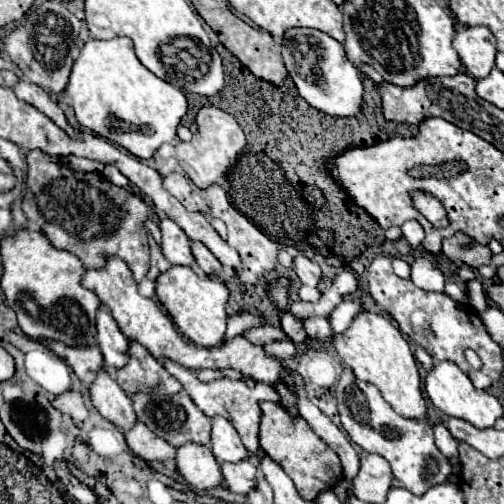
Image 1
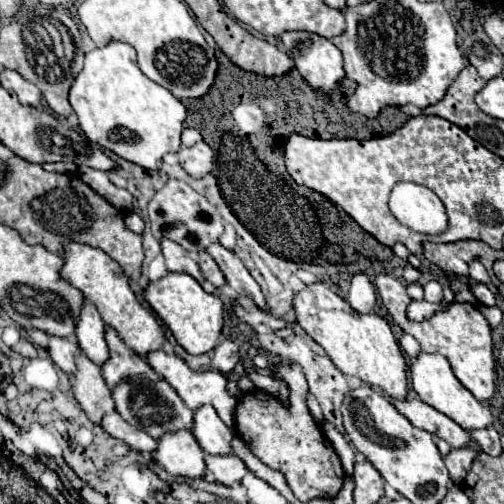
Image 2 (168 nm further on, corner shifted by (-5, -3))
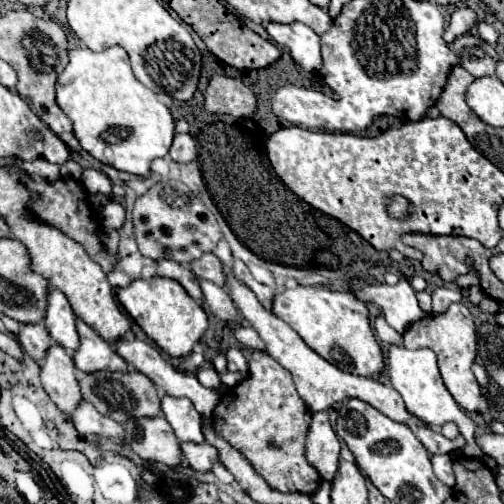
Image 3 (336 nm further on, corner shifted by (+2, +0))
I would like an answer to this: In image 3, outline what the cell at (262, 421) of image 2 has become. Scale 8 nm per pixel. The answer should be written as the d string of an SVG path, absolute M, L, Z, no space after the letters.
M264 351L252 353L248 369L248 379L228 389L214 409L216 433L236 447L272 489L312 495L322 483L320 473L306 459L306 435L312 413L300 399L292 373L286 367L280 367L280 363Z

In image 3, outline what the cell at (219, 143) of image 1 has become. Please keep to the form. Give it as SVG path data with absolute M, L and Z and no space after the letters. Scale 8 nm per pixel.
M174 135L174 143L170 147L170 157L176 163L190 163L198 159L196 141L190 135Z

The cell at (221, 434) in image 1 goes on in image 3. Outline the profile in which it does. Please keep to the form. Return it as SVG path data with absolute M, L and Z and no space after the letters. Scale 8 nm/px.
M162 397L162 411L164 419L172 425L176 437L192 443L204 443L204 417L188 403L188 399L176 399L176 397Z

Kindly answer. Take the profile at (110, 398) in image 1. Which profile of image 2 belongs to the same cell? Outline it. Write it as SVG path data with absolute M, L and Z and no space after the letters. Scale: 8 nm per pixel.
M75 354L75 366L77 370L69 376L73 398L79 402L87 418L99 424L99 418L103 418L103 414L115 410L109 386L103 382L99 366L91 362L85 354Z

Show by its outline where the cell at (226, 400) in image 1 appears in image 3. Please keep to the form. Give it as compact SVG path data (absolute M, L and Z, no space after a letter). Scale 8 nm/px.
M128 333L122 341L118 341L116 351L118 351L118 353L122 355L122 359L126 359L136 371L140 371L140 373L144 373L146 377L150 377L150 379L154 381L154 385L156 385L160 391L164 391L166 395L170 395L170 397L188 397L188 399L194 403L194 407L196 407L204 417L210 417L212 411L214 411L214 407L216 407L216 403L220 401L218 391L204 387L204 385L198 381L198 377L196 377L194 373L184 373L184 371L174 369L172 365L168 365L168 363L164 361L164 357L162 357L162 353L160 353L158 347L154 347L154 345L150 345L150 343L146 343L146 341L140 341L140 339L136 339L136 337L130 337L130 333Z

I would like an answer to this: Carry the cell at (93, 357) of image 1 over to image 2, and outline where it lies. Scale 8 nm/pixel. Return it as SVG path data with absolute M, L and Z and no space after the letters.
M49 336L49 344L47 344L47 354L49 358L65 372L71 374L71 370L75 370L75 362L73 356L79 352L79 348L75 346L75 338L61 338L61 336Z

